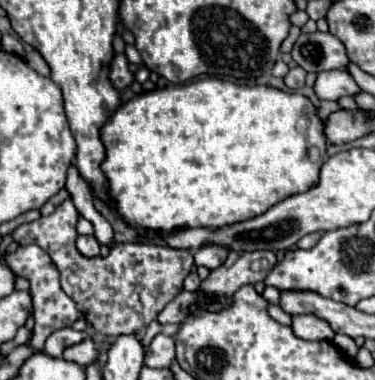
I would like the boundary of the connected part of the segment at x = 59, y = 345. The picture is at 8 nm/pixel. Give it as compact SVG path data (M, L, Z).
M71 327L59 329L59 331L49 335L49 339L45 343L45 353L51 355L51 357L61 357L67 347L81 343L85 337L87 337L85 331L77 331L77 329L71 329Z

